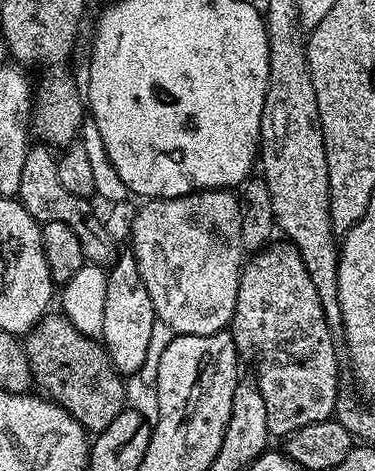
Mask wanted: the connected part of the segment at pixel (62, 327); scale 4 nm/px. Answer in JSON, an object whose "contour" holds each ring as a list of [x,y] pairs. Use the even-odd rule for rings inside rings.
{"contour":[[[48,313],[27,332],[23,343],[34,386],[47,399],[67,410],[88,433],[109,429],[113,417],[125,409],[124,376],[115,370],[106,350],[94,338],[81,334],[62,313]]]}

